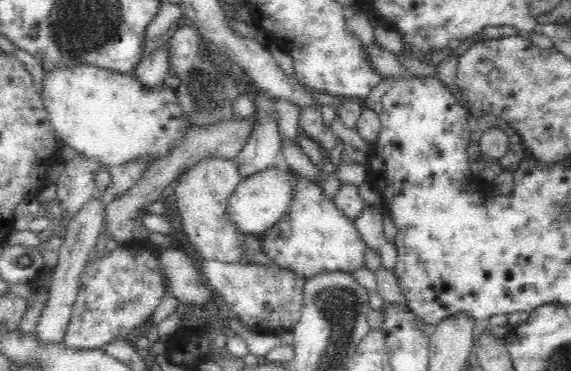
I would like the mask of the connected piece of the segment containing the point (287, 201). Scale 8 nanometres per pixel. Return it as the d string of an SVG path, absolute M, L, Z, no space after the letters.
M271 166L269 169L243 178L227 202L229 221L245 236L262 236L267 230L275 226L283 216L287 216L291 202L293 202L293 196L297 192L295 191L295 184L297 184L299 177L300 175L289 168L281 170L281 168Z

